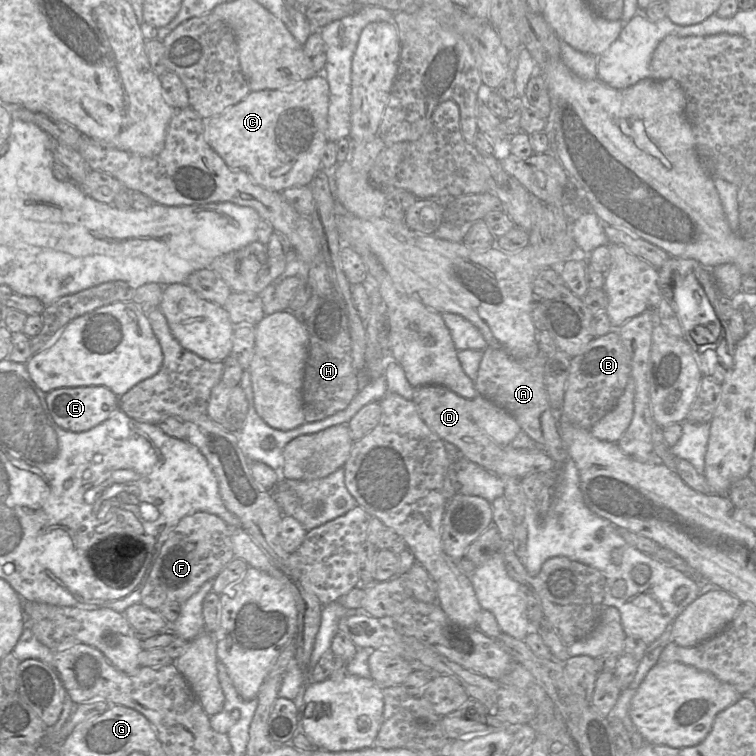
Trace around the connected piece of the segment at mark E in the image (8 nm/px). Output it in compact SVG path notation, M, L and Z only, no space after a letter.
M101 385L56 388L46 393L48 410L55 423L73 432L89 430L119 409L119 397Z

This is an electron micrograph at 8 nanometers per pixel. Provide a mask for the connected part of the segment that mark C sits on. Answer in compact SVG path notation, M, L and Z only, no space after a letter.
M322 74L292 88L250 91L239 103L223 113L203 119L204 138L208 145L232 170L244 170L260 186L275 192L294 186L310 186L321 169L326 138L329 107L329 85Z

